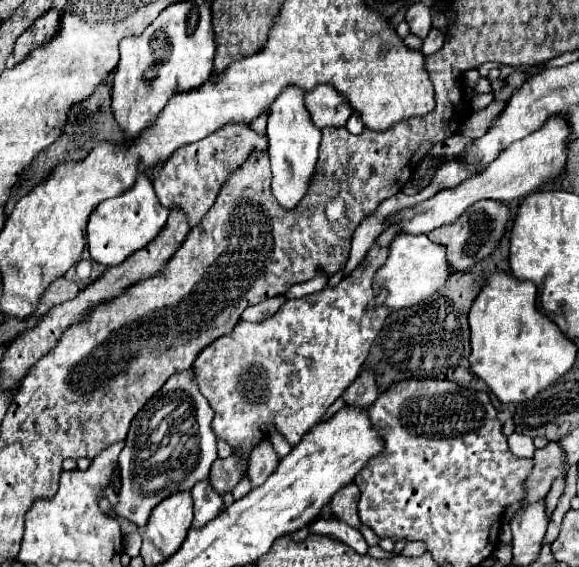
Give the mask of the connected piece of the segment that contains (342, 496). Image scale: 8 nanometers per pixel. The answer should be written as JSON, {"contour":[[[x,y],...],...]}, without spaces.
{"contour":[[[352,483],[350,487],[344,487],[334,495],[330,507],[340,521],[352,525],[354,529],[360,529],[362,521],[358,517],[358,501],[360,501],[360,489],[356,483]]]}

